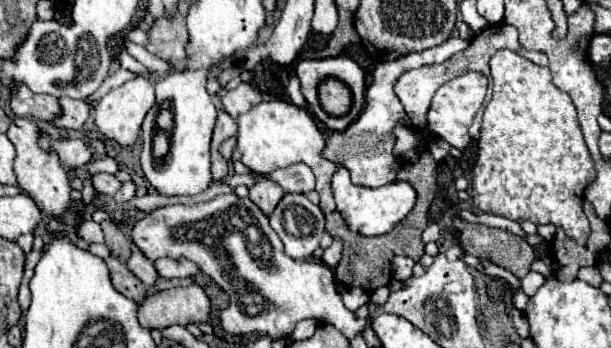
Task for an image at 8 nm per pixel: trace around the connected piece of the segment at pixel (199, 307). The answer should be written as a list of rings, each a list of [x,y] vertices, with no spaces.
[[[198,283],[158,291],[140,303],[138,319],[146,329],[166,329],[170,325],[206,323],[210,317],[210,299]]]

